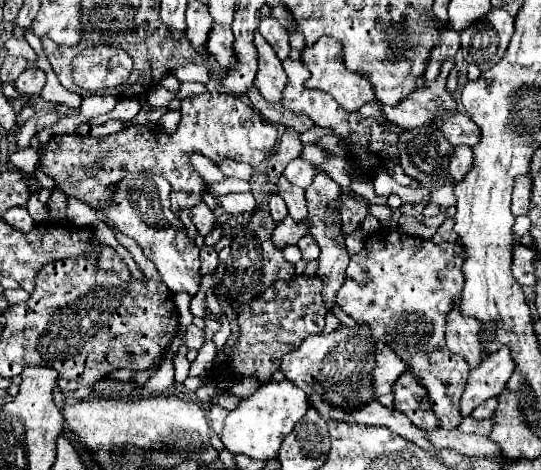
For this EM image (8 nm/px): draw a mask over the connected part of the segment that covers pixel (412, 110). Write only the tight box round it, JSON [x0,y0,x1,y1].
[382,58,456,128]

